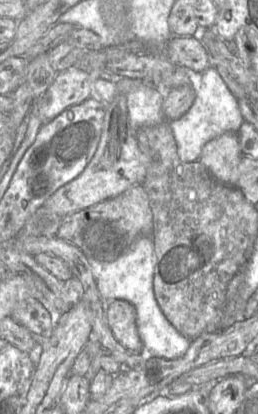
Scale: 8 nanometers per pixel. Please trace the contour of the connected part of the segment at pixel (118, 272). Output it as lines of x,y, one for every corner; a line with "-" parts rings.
149,235
139,237
133,245
121,256
112,262
101,262
94,258
88,258
93,277
96,280
97,289
105,301
123,299
130,302
136,310
137,330
147,355
173,360
182,357
189,349
191,339
180,333
165,317
161,311
153,290
154,276
154,244

